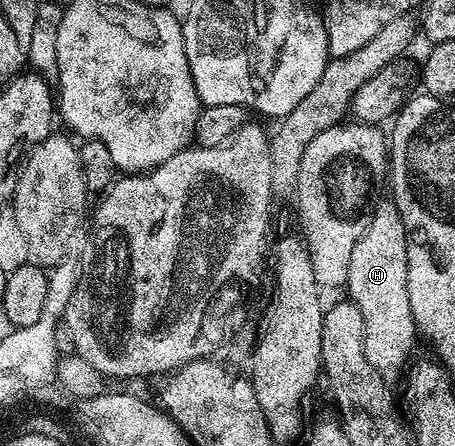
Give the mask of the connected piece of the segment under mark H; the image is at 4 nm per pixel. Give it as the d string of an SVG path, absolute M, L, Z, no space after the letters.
M392 198L378 199L373 217L363 230L363 238L351 250L351 266L347 266L348 299L359 306L365 327L365 353L367 360L378 372L390 374L406 365L413 339L419 326L411 314L411 298L407 294L407 229L399 214L399 206Z

